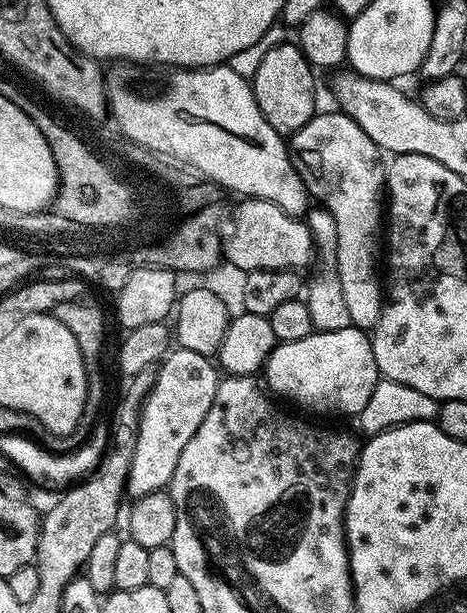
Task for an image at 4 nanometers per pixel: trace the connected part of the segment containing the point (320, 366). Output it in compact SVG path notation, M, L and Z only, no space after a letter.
M353 324L338 331L313 331L306 339L277 343L262 370L269 394L285 397L312 413L337 413L352 418L370 403L370 395L374 395L374 387L381 379L371 336Z

